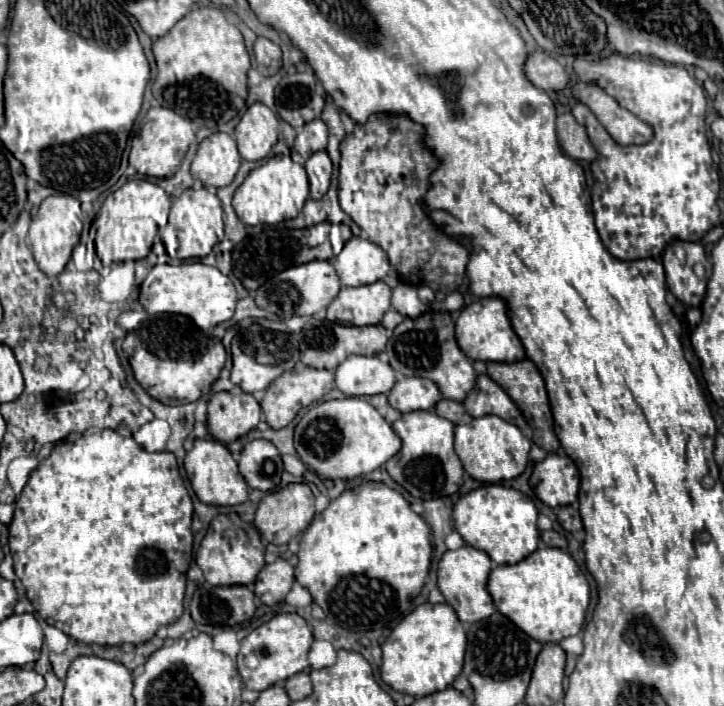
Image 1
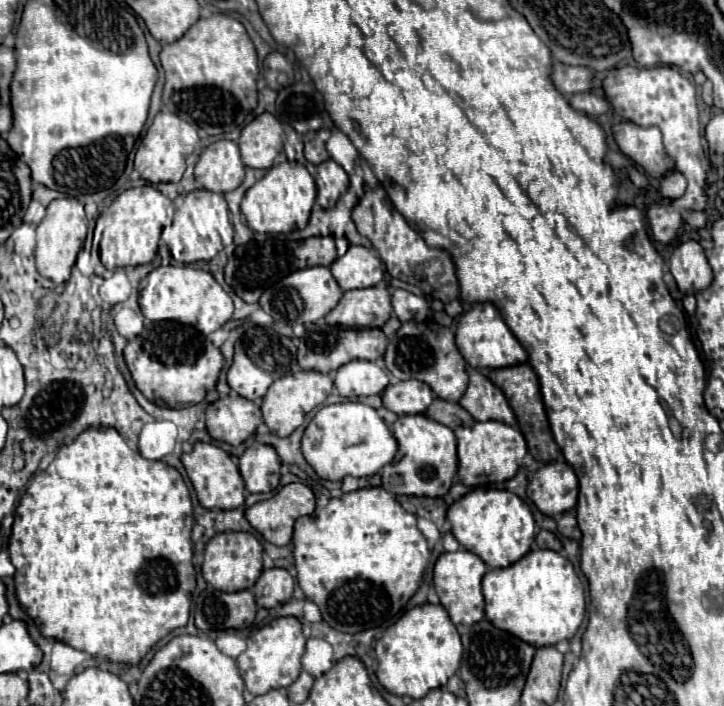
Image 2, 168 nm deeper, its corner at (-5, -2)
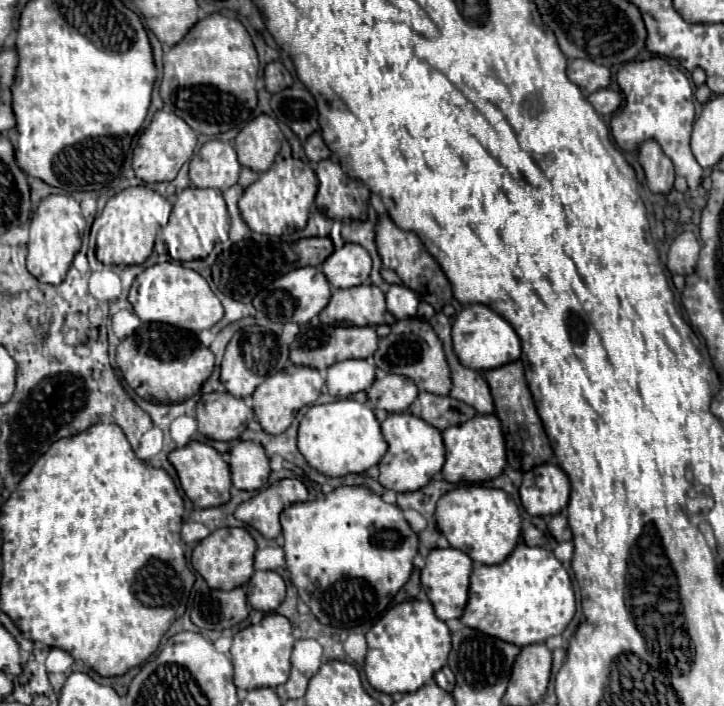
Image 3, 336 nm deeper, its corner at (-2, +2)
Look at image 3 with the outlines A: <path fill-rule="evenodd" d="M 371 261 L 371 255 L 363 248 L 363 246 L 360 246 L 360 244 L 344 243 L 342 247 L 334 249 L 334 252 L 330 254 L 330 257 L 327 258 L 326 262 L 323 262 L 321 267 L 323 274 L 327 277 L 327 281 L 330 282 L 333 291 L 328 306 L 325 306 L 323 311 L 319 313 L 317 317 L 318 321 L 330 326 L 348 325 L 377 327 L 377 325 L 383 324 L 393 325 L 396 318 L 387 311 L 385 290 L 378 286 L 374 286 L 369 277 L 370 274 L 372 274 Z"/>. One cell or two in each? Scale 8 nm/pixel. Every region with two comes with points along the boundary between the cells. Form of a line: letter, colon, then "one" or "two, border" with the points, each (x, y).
A: two, border (370, 282), (346, 288), (335, 288), (333, 290)

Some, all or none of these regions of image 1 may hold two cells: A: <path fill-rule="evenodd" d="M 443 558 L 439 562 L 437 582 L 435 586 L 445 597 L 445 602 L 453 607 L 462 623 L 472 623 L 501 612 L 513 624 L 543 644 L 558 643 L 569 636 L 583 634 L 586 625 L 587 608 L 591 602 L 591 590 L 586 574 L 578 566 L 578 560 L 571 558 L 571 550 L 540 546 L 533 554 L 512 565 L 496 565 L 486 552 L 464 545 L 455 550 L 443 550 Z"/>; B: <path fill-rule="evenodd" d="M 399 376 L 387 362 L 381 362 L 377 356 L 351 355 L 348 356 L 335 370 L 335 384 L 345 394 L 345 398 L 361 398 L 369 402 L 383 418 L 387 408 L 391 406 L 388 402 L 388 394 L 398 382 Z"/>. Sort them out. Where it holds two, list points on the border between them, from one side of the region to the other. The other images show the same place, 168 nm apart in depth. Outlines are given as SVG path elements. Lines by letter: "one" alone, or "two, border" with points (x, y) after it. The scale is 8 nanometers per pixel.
A: two, border (493, 564), (488, 574), (486, 589), (498, 611)
B: two, border (388, 392), (369, 395), (350, 396)

